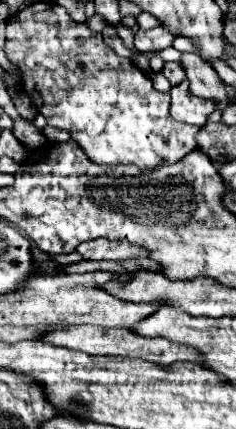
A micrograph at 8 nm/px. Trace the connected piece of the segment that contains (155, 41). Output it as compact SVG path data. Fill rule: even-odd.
M155 27L155 29L149 29L149 31L143 31L139 29L135 33L135 47L137 51L141 53L147 53L147 51L161 51L165 47L171 45L173 41L173 33L169 33L165 27Z

